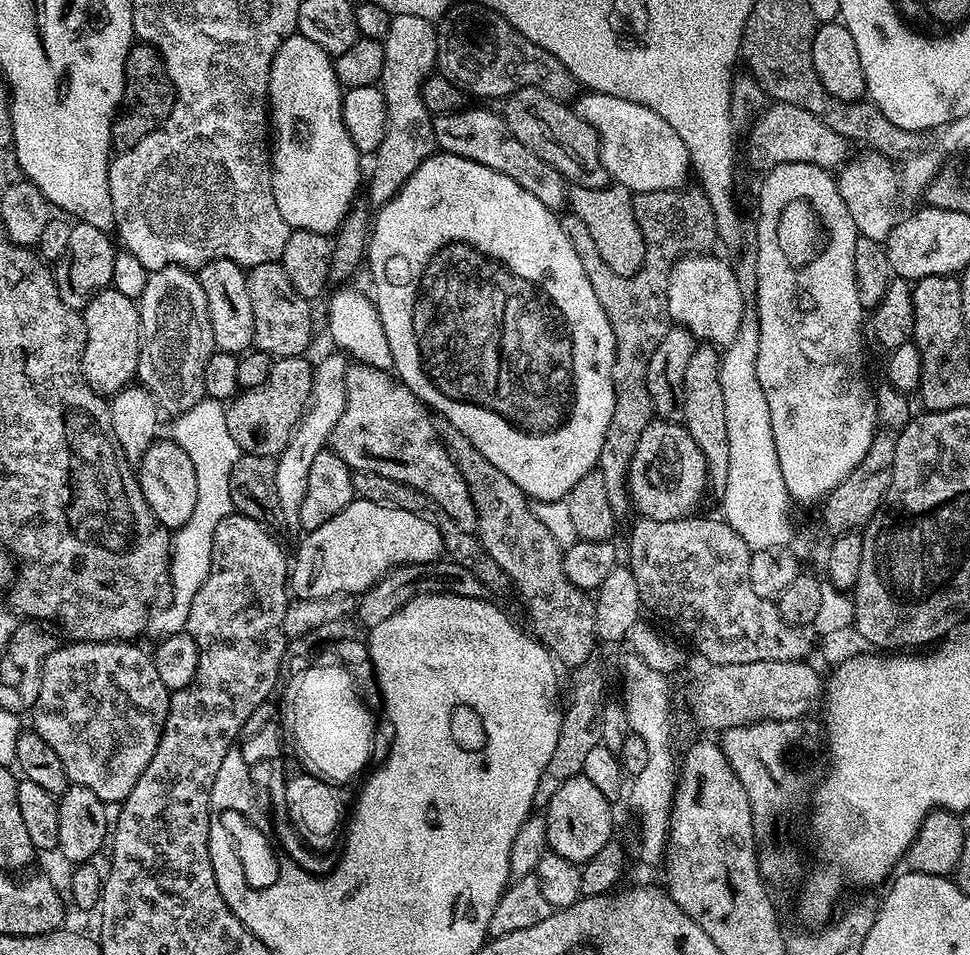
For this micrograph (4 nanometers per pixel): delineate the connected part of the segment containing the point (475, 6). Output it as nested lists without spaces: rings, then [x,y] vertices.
[[[479,2],[453,3],[436,24],[436,68],[439,75],[469,97],[485,96],[488,100],[499,101],[523,88],[537,88],[547,96],[568,102],[578,92],[578,85],[570,70],[562,66],[554,54],[542,50],[542,46],[534,46],[534,42],[518,34],[518,30],[514,30],[506,18],[489,8],[483,8]]]

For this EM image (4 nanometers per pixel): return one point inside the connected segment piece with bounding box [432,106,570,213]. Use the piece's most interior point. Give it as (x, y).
(477, 134)

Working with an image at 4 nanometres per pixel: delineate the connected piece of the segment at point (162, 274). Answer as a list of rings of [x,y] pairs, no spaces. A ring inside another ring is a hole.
[[[173,266],[149,275],[146,290],[138,298],[140,309],[139,383],[147,388],[157,405],[169,414],[190,410],[205,398],[202,370],[216,343],[210,330],[206,294],[195,271]]]

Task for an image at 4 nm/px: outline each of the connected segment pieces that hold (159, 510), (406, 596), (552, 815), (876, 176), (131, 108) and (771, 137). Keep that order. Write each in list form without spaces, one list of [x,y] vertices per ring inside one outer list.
[[[157,438],[142,454],[138,462],[140,489],[154,514],[154,518],[163,528],[177,530],[182,528],[197,501],[197,479],[194,465],[185,450],[175,444],[171,438]]]
[[[451,560],[433,561],[427,565],[426,572],[432,575],[428,579],[421,572],[424,572],[421,565],[399,565],[385,575],[375,586],[368,588],[367,591],[359,595],[358,616],[365,625],[365,629],[370,630],[374,626],[378,626],[379,623],[386,622],[391,615],[396,614],[406,602],[417,595],[418,589],[454,593],[455,596],[460,597],[478,597],[480,599],[487,597],[488,589],[481,580],[470,569]]]
[[[583,774],[570,778],[553,794],[546,805],[546,834],[548,848],[562,854],[562,858],[583,865],[585,860],[594,858],[602,846],[612,839],[613,805],[594,787]]]
[[[872,150],[861,160],[849,159],[839,169],[836,185],[842,194],[842,202],[846,202],[846,210],[850,210],[850,218],[854,218],[857,233],[871,240],[887,241],[890,230],[896,225],[896,188],[898,192],[898,172],[893,161],[880,152]]]
[[[143,42],[133,43],[126,54],[124,67],[124,97],[120,110],[112,121],[112,146],[117,153],[130,150],[146,138],[154,130],[158,130],[166,122],[176,101],[176,89],[172,87],[172,79],[164,68],[164,60],[154,45]]]
[[[779,102],[771,106],[765,107],[755,117],[756,125],[748,132],[748,160],[760,174],[767,174],[779,164],[813,164],[819,168],[836,170],[849,159],[849,141],[834,134],[834,130],[830,130],[826,122],[814,118],[810,110]]]

